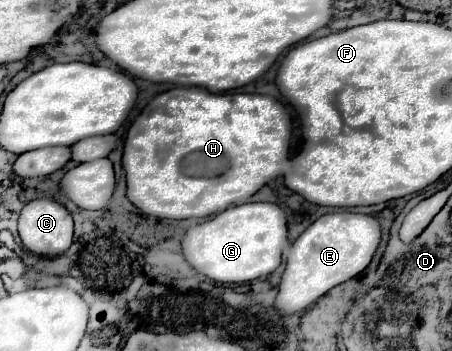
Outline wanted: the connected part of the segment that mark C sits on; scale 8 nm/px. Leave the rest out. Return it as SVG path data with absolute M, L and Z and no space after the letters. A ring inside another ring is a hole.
M34 199L20 213L18 233L30 253L56 257L72 245L72 215L54 199Z

